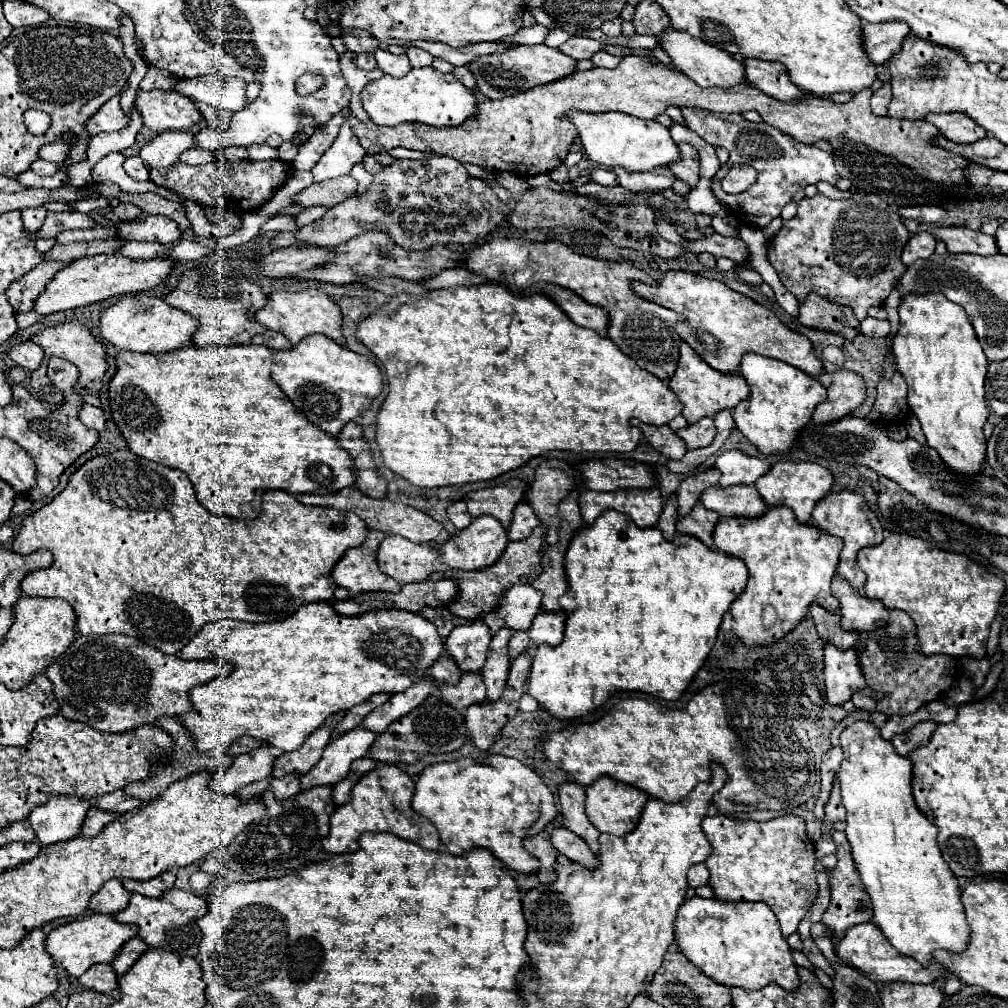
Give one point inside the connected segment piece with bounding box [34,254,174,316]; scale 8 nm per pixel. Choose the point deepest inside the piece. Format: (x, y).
(88, 280)

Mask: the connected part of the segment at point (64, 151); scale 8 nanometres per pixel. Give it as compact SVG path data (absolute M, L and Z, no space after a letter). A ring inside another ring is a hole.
M62 136L60 140L54 140L52 144L44 144L44 146L38 150L38 156L62 166L62 164L64 164L64 158L68 156L68 138Z

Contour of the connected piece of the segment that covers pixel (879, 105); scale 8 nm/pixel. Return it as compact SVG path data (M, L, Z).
M884 84L880 90L874 92L872 96L872 112L878 114L878 116L886 116L888 114L888 104L892 100L892 90L890 90L890 84Z

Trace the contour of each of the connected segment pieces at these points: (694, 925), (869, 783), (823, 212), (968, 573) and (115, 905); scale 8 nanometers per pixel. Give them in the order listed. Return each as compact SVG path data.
M690 898L676 916L680 952L718 984L760 990L770 982L794 992L800 986L792 950L784 940L774 912L764 902L722 902L718 898Z
M866 720L852 722L840 736L840 746L844 750L844 760L838 772L842 804L848 812L846 816L846 836L852 846L852 858L860 874L862 890L868 892L872 900L872 922L884 932L888 942L896 946L898 952L916 958L920 964L928 966L932 962L934 950L948 950L952 954L964 952L970 940L970 928L966 922L964 906L960 900L958 878L950 872L948 864L940 856L936 836L938 828L932 820L922 816L912 798L912 764L910 758L896 754L894 746L884 740Z
M818 192L798 204L798 214L792 220L782 222L780 232L768 242L768 260L776 268L782 284L798 298L798 302L804 302L808 294L814 292L834 304L852 308L854 316L864 320L868 316L866 310L870 306L882 306L892 292L894 282L904 274L906 266L902 264L900 254L908 238L910 232L900 214L892 210L890 204L884 204L880 196L856 192L846 200L832 200Z
M892 532L890 538L886 538L882 544L860 550L858 564L868 576L862 594L866 594L872 600L880 600L888 610L906 612L916 624L916 638L920 640L920 652L924 652L924 656L948 654L984 658L990 624L996 616L1000 598L1004 594L1004 580L962 554L944 552L938 548L928 548L922 552L922 546L924 540L920 538L902 532Z
M108 880L100 892L96 892L88 904L90 912L102 914L116 914L128 906L130 894L122 888L120 880Z

